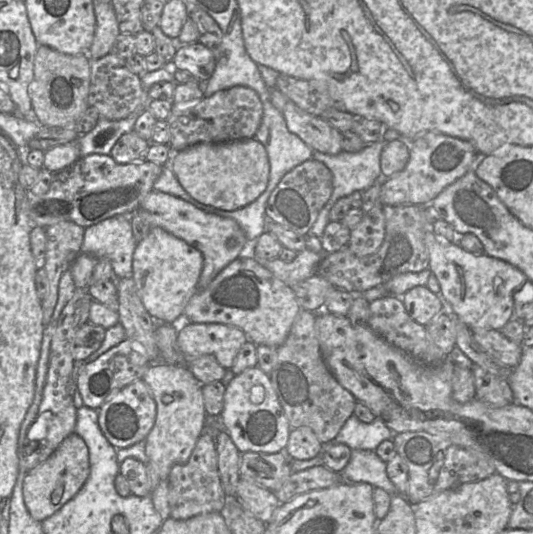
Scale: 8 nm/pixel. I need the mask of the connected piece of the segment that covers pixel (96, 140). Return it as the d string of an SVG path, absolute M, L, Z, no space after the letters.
M139 106L135 112L121 120L108 120L100 116L97 125L85 135L78 137L81 157L91 154L109 155L118 139L131 131L146 106Z

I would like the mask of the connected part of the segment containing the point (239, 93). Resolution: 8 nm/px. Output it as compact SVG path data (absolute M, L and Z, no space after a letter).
M233 86L217 91L189 104L174 104L166 120L170 127L169 146L180 152L199 143L219 143L254 138L263 117L258 93L246 86Z

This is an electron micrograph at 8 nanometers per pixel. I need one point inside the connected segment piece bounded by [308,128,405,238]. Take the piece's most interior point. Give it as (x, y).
(351, 172)

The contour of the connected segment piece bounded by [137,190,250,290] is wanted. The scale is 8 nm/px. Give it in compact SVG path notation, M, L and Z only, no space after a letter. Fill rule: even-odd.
M153 190L142 201L137 211L145 214L150 229L160 227L203 254L204 265L198 281L198 290L205 289L229 263L243 256L250 248L244 231L234 219L206 212L171 194Z

